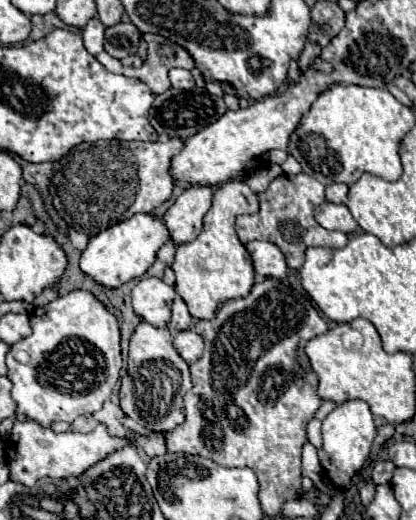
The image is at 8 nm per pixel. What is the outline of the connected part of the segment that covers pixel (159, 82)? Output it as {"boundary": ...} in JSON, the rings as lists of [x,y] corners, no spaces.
{"boundary":[[[144,34],[144,40],[148,42],[148,60],[140,68],[126,70],[124,66],[110,66],[110,56],[106,52],[100,52],[96,58],[114,74],[122,72],[124,76],[142,80],[144,84],[150,86],[154,94],[166,92],[170,88],[170,80],[168,80],[170,68],[186,68],[186,70],[194,68],[192,56],[176,42],[170,42],[160,34]]]}

